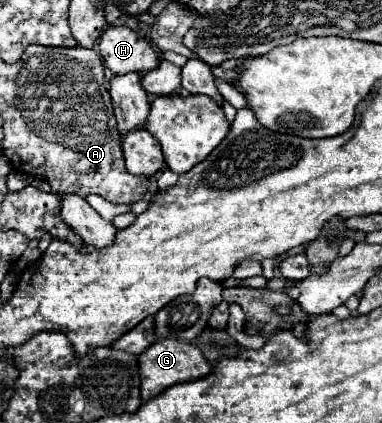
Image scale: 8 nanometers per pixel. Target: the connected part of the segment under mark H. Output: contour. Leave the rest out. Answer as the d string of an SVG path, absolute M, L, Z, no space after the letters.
M107 26L99 38L99 54L113 74L145 74L159 64L151 44L129 26Z

